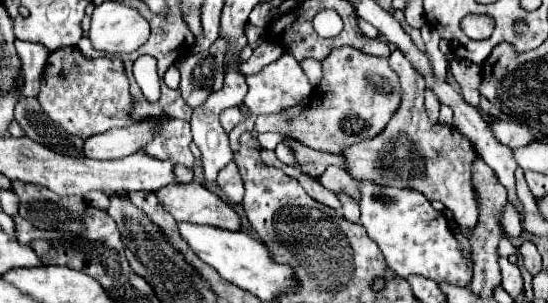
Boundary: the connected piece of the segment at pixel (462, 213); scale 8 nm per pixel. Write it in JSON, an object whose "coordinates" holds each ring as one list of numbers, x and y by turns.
{"coordinates":[[395,49,389,63,401,79,401,107,397,109,385,131,371,141,371,145,357,143,343,153,349,173,355,179,371,179,379,185,417,189,429,201,441,201,449,211,453,211,453,219,455,223,459,223,459,227,473,229,473,225,477,225,479,213,471,185,471,163,477,155,471,141,465,139,455,127,451,127,451,131,439,129,439,123,431,123,427,119,423,107,425,79,417,73,403,51]]}

